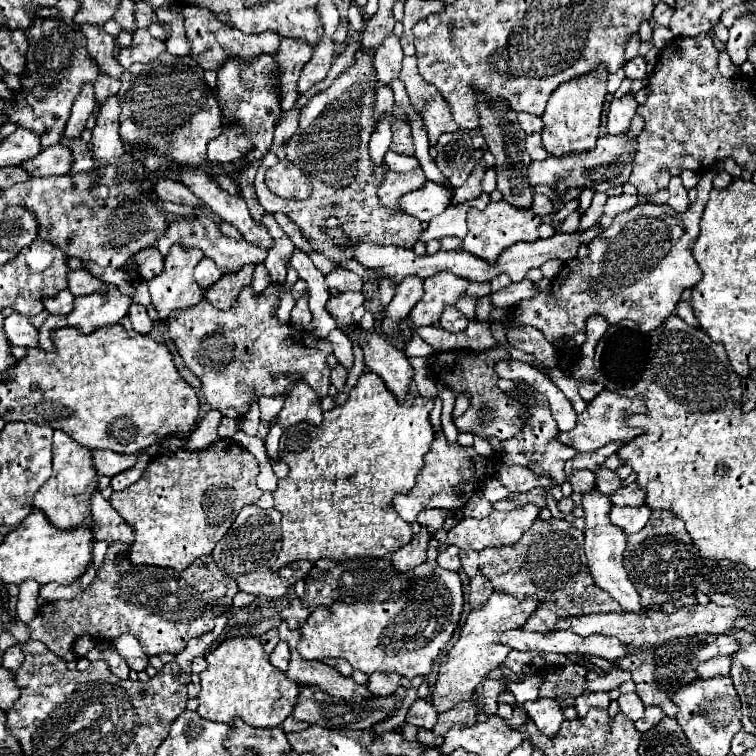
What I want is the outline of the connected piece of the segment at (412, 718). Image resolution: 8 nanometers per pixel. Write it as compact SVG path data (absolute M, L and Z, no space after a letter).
M415 700L407 712L407 724L415 724L427 730L433 728L435 720L437 720L437 712L427 700Z

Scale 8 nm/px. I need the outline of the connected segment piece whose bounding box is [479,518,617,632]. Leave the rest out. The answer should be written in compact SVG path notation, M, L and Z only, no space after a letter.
M563 518L535 520L517 544L481 550L479 572L487 576L493 592L511 594L517 600L531 596L537 596L541 600L533 616L529 616L529 620L525 622L525 630L549 632L559 620L565 620L569 616L617 610L617 602L611 596L603 594L603 590L593 582L583 552L583 532Z

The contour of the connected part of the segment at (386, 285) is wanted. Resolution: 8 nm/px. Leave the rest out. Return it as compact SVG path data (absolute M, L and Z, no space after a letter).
M381 278L379 281L380 311L382 312L392 300L396 293L396 287L392 288L392 281L388 278Z

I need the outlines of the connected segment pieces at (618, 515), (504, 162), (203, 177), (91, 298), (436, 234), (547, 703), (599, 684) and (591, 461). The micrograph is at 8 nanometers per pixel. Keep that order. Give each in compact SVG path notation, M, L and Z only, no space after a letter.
M645 504L641 506L627 506L627 508L621 508L621 506L613 506L611 508L611 522L619 528L623 528L627 534L635 534L639 532L647 520L651 516L651 508L647 508Z
M475 90L475 110L479 116L479 132L487 142L489 152L495 156L495 170L497 170L497 190L503 194L503 200L515 208L529 210L533 204L533 188L525 180L527 166L531 162L527 150L525 150L525 138L527 134L521 130L517 122L517 112L511 110L507 100L487 100L483 92Z
M183 170L181 178L183 184L203 200L203 204L207 204L223 220L233 224L241 232L241 236L245 236L245 240L251 240L251 244L261 244L261 248L271 248L271 236L267 234L265 226L253 222L241 196L231 196L229 192L221 190L219 184L213 182L203 170Z
M107 284L105 294L95 292L95 294L87 294L87 296L77 296L71 314L63 316L63 318L49 316L47 322L39 328L39 346L45 350L51 348L49 332L55 328L73 326L73 328L81 330L83 334L89 334L101 326L119 324L127 316L131 302L133 302L131 296L125 296L119 290L109 290L109 284Z
M449 204L449 208L435 216L429 226L421 232L419 242L429 242L433 238L443 238L443 236L457 236L463 238L467 234L467 226L465 226L465 216L467 216L469 204L461 204L461 206L453 206Z
M535 700L535 702L525 702L523 708L527 710L529 718L535 722L535 726L547 734L549 738L559 734L559 726L565 720L563 708L555 700Z
M611 668L611 672L607 672L605 676L597 676L595 672L589 672L585 678L585 690L589 692L611 692L615 688L619 688L625 680L629 680L629 672L621 672L619 668Z
M613 442L613 444L606 444L605 446L587 454L577 454L575 458L565 462L565 474L573 474L575 470L591 470L595 472L597 466L604 464L609 454L613 454L617 448L621 446L621 442Z

